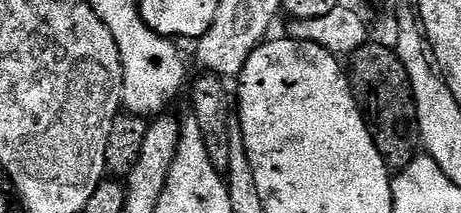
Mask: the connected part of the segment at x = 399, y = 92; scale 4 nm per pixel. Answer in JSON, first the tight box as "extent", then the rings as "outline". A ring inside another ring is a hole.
{"extent":[347,41,421,169],"outline":[[[374,41],[365,42],[348,56],[347,74],[349,88],[357,99],[357,108],[369,126],[375,149],[379,149],[386,167],[400,169],[411,165],[411,161],[419,154],[421,134],[411,81],[396,50]]]}

